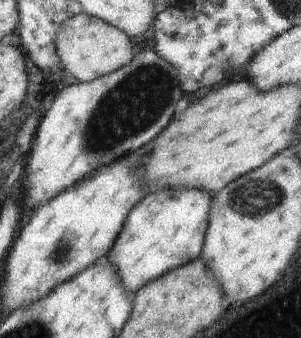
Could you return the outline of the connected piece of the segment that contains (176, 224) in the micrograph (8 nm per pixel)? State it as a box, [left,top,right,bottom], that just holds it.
[105,188,211,295]

